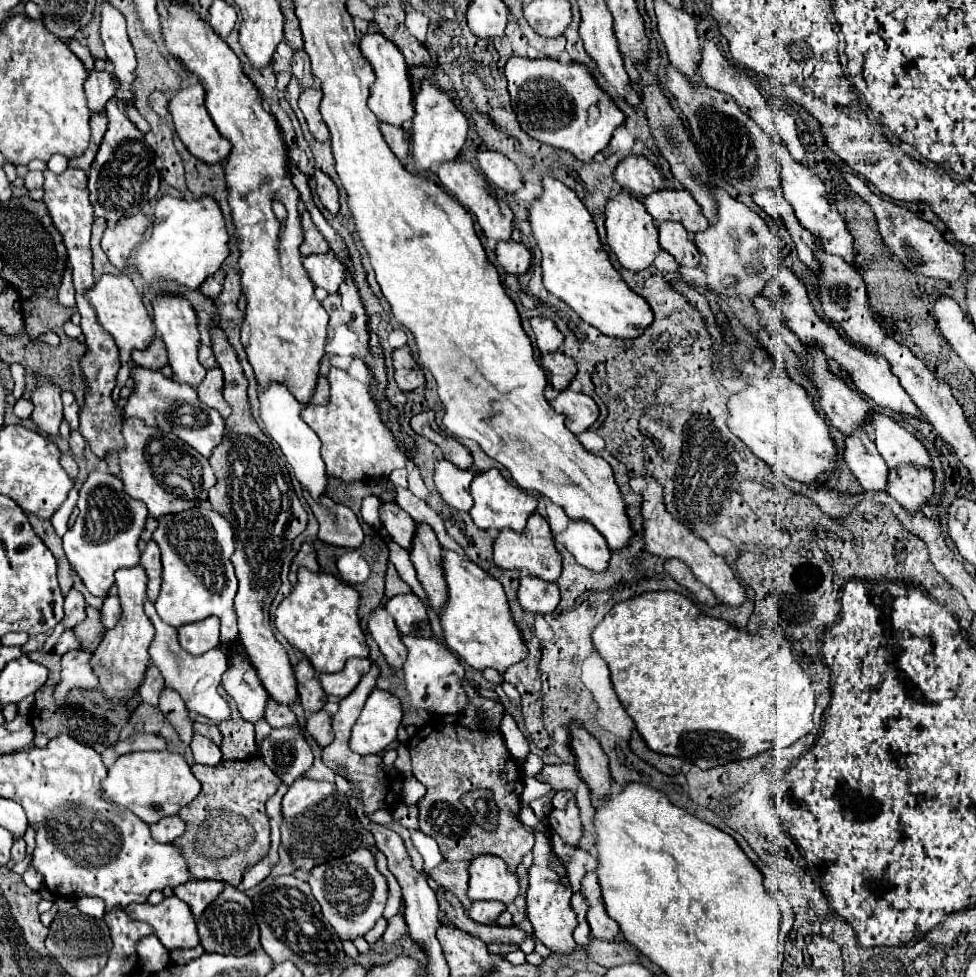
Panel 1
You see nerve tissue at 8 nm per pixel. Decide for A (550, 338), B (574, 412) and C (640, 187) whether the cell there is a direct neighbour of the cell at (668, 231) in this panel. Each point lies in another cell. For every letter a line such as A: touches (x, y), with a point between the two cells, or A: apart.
A: apart
B: apart
C: apart

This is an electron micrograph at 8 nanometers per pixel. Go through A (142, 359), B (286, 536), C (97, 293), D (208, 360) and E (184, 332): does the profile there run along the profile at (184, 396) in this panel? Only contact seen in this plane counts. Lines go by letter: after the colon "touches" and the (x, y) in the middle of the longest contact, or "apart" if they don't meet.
A: touches (146, 368)
B: touches (221, 440)
C: touches (129, 374)
D: apart
E: touches (184, 383)

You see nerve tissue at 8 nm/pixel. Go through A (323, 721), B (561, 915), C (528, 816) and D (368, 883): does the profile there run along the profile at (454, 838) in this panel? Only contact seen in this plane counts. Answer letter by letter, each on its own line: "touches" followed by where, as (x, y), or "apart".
A: apart
B: touches (534, 839)
C: touches (517, 816)
D: apart

